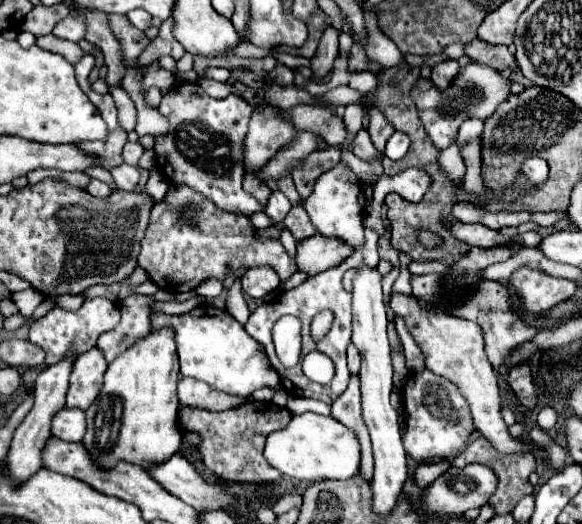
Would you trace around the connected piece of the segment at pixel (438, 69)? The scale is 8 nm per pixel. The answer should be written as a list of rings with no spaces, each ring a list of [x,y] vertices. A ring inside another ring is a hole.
[[[446,59],[442,63],[438,63],[436,67],[432,67],[432,81],[434,85],[438,85],[440,89],[446,89],[452,81],[452,77],[456,77],[456,73],[460,71],[460,65],[456,59]]]

